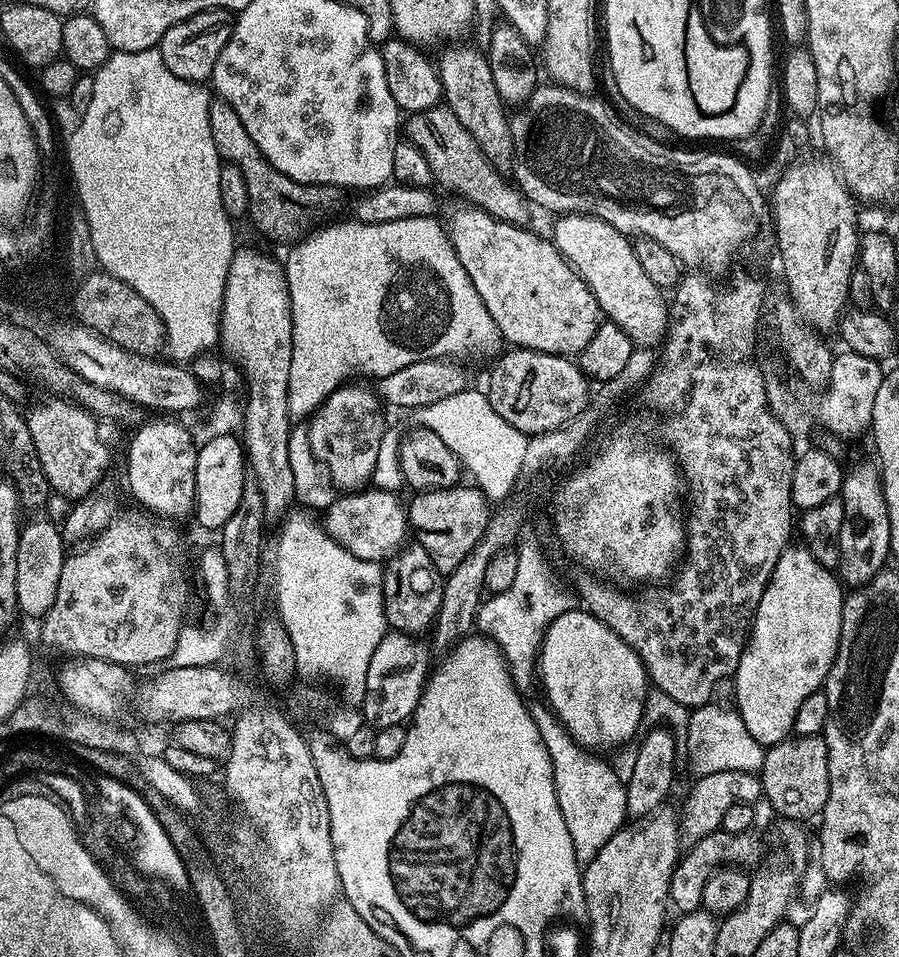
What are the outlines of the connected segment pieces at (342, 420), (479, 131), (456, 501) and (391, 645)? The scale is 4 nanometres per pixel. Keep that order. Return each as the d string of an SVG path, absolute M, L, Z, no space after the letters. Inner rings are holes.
M341 386L331 392L307 421L310 450L314 458L327 471L333 485L345 493L369 487L378 462L378 450L386 435L385 409L380 397L371 387L348 387L352 386Z
M464 46L451 47L454 49L446 51L440 58L440 64L438 62L438 75L443 103L450 110L454 110L454 118L458 118L458 122L462 122L462 126L466 126L466 130L470 130L470 138L474 138L474 142L478 142L482 154L486 154L486 158L496 167L497 171L501 174L511 173L512 155L514 154L512 125L509 113L504 113L507 112L506 106L498 94L498 89L494 86L494 74L488 65L487 55L481 49L479 52L476 48L460 47Z
M464 487L429 488L413 495L416 497L413 498L412 505L409 503L406 508L415 543L422 545L426 554L430 554L430 562L434 562L441 574L452 572L454 566L458 566L458 562L462 562L462 558L466 558L466 554L474 550L476 543L488 531L488 497L479 487Z
M389 630L385 632L382 642L378 642L378 650L374 650L374 658L370 658L370 667L366 670L363 723L379 730L413 719L420 695L424 693L424 685L428 683L430 675L429 645L424 645L420 640L422 639L415 635Z

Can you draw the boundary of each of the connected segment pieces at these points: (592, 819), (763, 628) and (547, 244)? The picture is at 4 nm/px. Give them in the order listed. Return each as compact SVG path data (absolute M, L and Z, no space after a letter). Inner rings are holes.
M529 703L528 713L534 718L534 726L538 726L540 737L550 754L558 810L562 810L566 830L570 830L570 842L574 842L574 858L582 866L589 864L598 850L602 850L602 846L606 846L606 842L610 842L610 838L614 838L617 830L625 827L629 819L625 781L618 778L611 763L599 760L595 751L578 743L547 703Z
M789 546L778 558L778 566L774 566L772 577L768 579L762 602L758 602L756 617L752 619L748 642L744 645L734 677L735 711L740 713L742 722L746 722L746 730L750 730L758 743L771 746L793 735L794 714L798 712L798 706L802 706L802 701L810 698L810 694L823 689L824 679L828 677L838 650L845 595L837 573L822 566L822 562L818 562L807 548Z
M475 206L465 207L465 212L460 212L452 220L452 228L450 224L450 235L452 237L452 245L458 254L458 260L462 262L464 269L470 274L470 282L474 282L474 290L478 290L478 294L482 298L482 302L486 306L486 310L490 310L490 318L494 318L496 329L500 331L501 337L505 341L509 340L509 345L519 346L521 348L529 348L535 352L549 352L555 356L575 357L586 346L586 342L590 342L590 338L594 338L594 330L598 330L598 326L602 322L602 313L598 302L594 298L594 294L590 290L588 283L583 280L575 268L569 264L565 256L556 248L555 243L551 239L543 240L540 236L535 236L532 232L527 232L527 227L519 224L507 224L501 220L495 220L490 214L486 214L482 209Z

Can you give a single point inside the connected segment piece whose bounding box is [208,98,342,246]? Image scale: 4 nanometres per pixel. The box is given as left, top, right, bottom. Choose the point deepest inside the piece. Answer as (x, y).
(284, 211)

